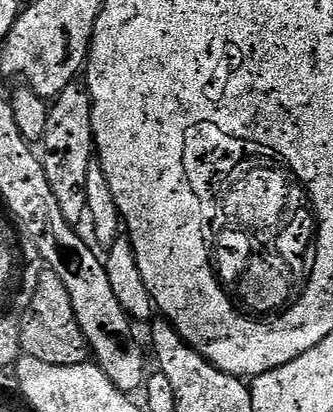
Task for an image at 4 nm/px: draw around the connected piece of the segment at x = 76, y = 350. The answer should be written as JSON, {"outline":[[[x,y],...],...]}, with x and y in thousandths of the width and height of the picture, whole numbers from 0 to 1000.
{"outline":[[[138,653],[108,694],[102,728],[63,777],[63,850],[105,867],[105,876],[141,876],[141,886],[237,886],[270,869],[273,854],[255,813],[219,757],[213,721],[165,660]]]}

